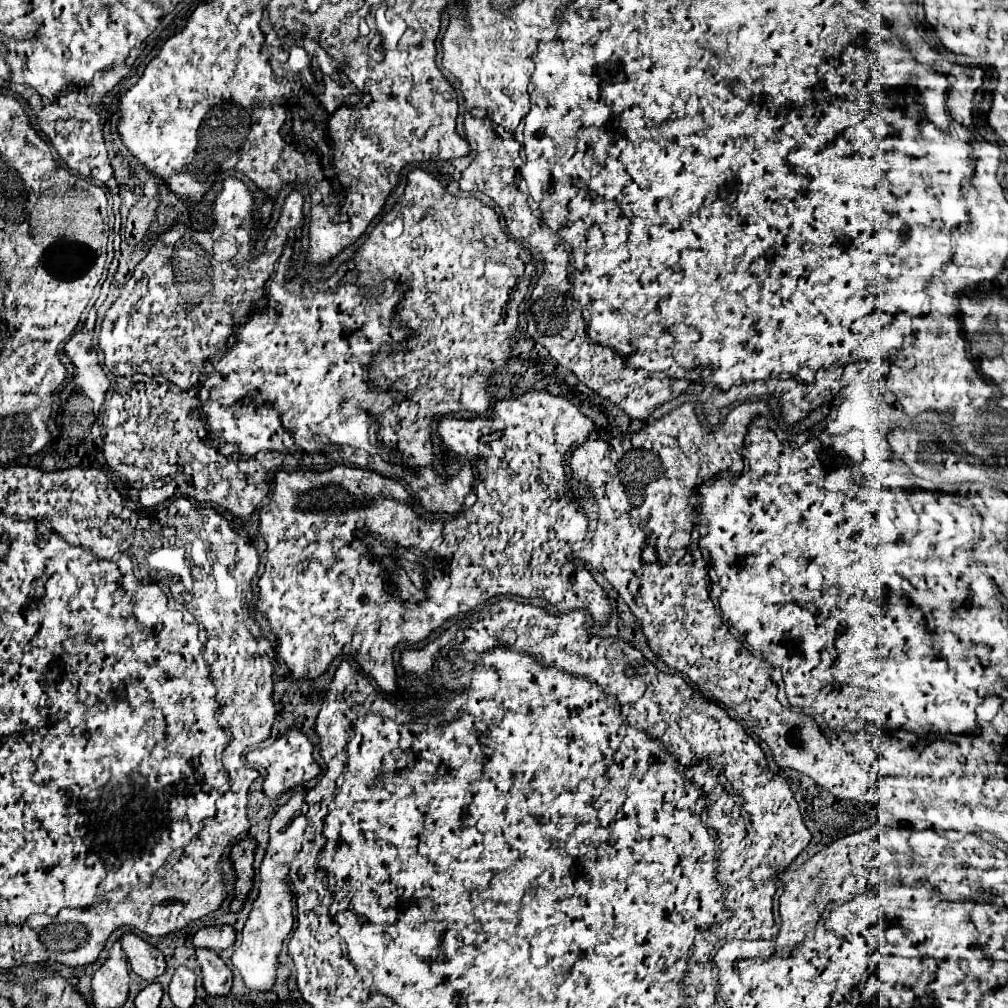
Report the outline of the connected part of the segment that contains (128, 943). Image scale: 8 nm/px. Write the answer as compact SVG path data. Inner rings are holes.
M124 932L122 938L120 938L120 944L122 944L122 950L126 954L126 960L128 960L130 968L140 978L152 982L154 978L164 974L164 970L166 970L164 954L156 946L142 940L134 932Z

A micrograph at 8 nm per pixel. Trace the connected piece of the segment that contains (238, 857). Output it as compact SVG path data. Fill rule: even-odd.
M244 838L238 844L232 846L230 850L230 862L236 872L236 882L234 882L234 898L230 902L230 910L238 912L242 908L242 902L246 900L250 888L252 888L252 878L254 878L254 850L256 850L256 838Z

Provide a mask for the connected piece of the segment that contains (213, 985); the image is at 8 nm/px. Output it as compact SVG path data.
M196 948L196 960L202 970L202 984L208 994L224 996L232 986L232 972L214 950Z

